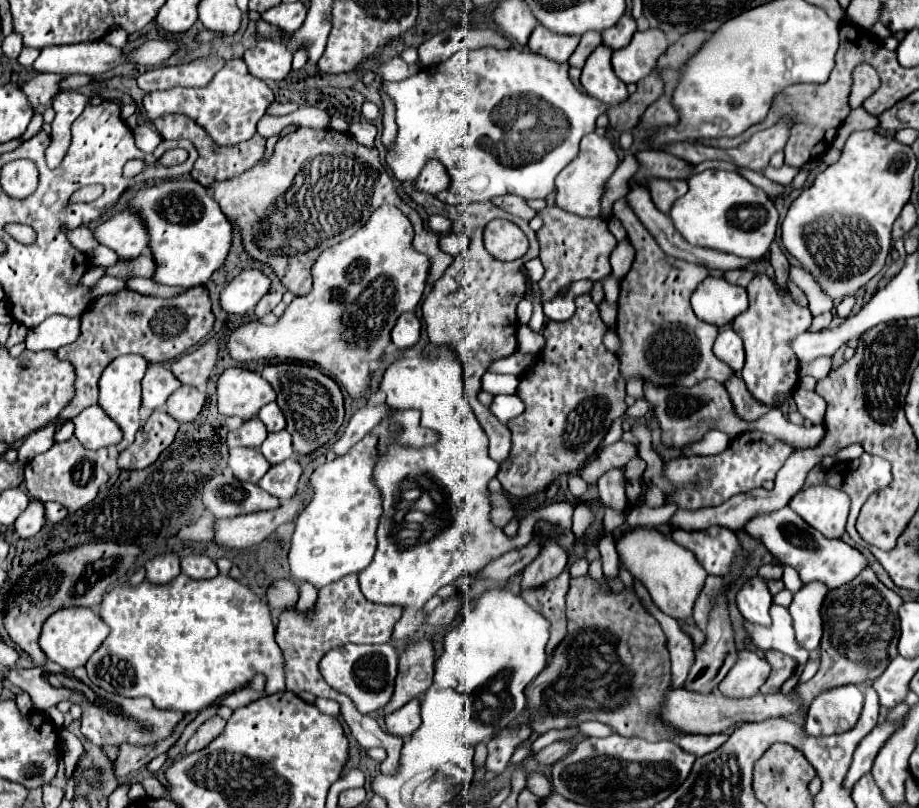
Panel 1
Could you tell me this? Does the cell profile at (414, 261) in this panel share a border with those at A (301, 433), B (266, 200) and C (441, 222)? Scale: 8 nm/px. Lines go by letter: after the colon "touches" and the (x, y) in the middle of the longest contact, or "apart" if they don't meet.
A: touches (309, 363)
B: touches (356, 231)
C: apart

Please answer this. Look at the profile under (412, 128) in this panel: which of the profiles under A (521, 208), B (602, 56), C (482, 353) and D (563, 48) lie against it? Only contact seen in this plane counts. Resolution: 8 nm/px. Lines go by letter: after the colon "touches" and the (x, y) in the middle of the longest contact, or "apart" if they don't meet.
A: touches (507, 194)
B: touches (595, 98)
C: touches (475, 202)
D: touches (545, 56)

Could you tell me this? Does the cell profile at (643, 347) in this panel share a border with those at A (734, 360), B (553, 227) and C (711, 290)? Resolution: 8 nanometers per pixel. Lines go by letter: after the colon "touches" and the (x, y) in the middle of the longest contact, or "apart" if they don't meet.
A: touches (717, 356)
B: touches (609, 258)
C: touches (694, 311)

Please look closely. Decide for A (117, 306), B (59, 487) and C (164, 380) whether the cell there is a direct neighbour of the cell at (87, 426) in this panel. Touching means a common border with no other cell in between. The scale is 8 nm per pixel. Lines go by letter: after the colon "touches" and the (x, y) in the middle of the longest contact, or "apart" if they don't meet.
A: touches (84, 409)
B: touches (85, 446)
C: apart

